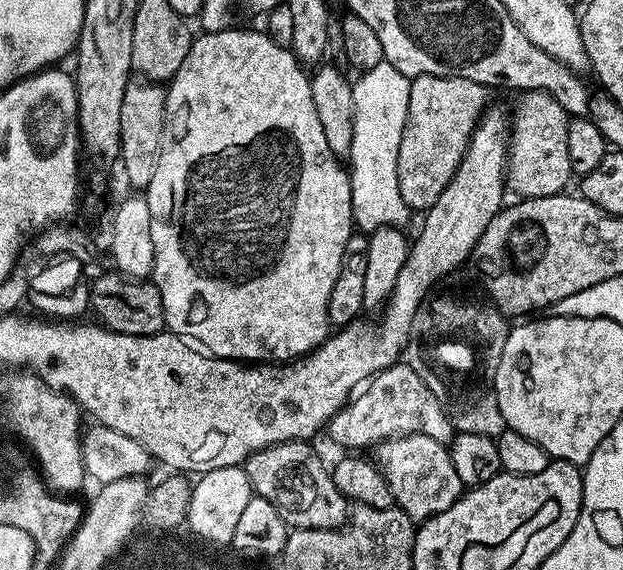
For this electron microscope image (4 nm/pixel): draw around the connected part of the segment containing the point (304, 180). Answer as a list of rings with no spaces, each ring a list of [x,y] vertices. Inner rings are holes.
[[[228,27],[194,36],[191,51],[187,51],[187,59],[183,59],[183,67],[175,71],[165,89],[165,130],[161,153],[157,156],[155,176],[147,190],[151,207],[151,243],[155,243],[151,281],[162,296],[168,332],[196,343],[214,357],[228,357],[242,363],[284,363],[313,352],[330,336],[327,302],[339,275],[339,263],[343,263],[347,239],[355,232],[351,207],[353,192],[346,166],[333,154],[331,147],[327,147],[323,126],[315,111],[315,99],[311,99],[309,78],[310,74],[293,56],[292,48],[279,47],[279,43],[272,41],[264,31],[256,33],[253,29]]]

